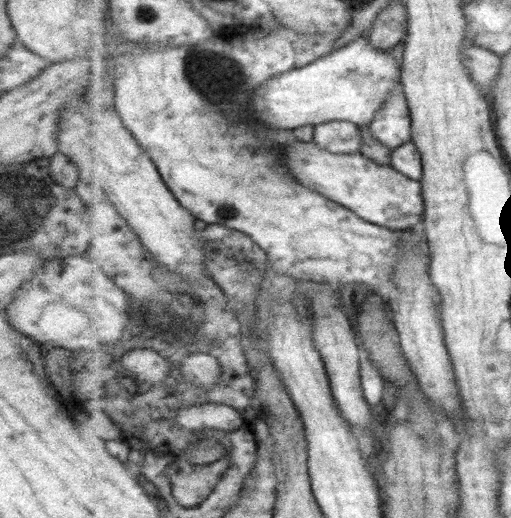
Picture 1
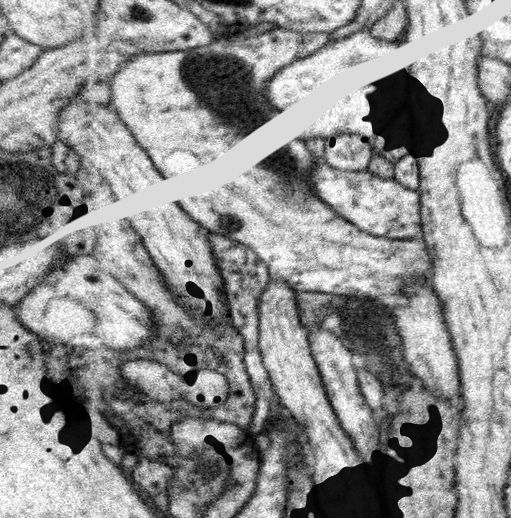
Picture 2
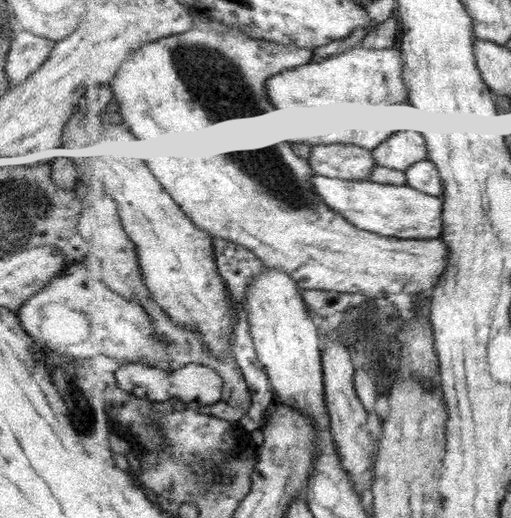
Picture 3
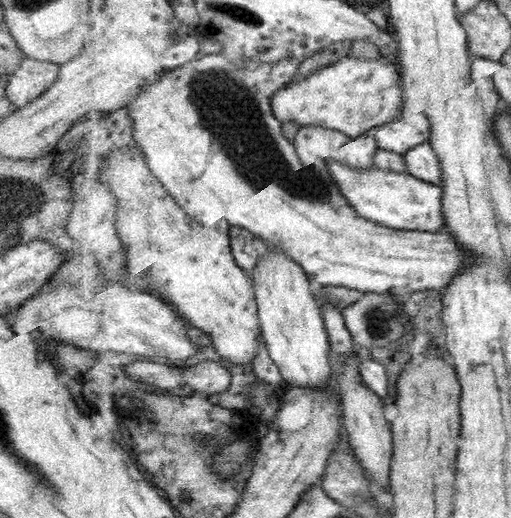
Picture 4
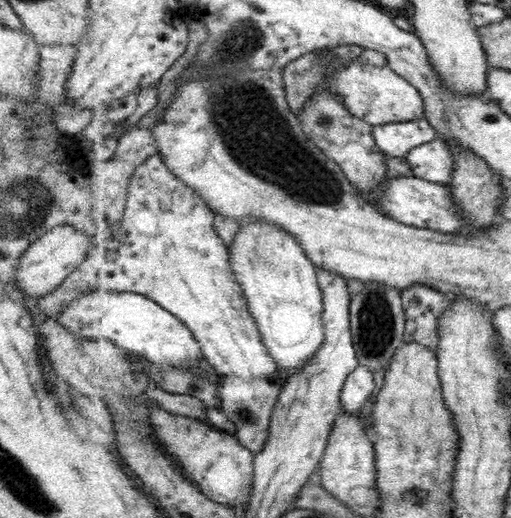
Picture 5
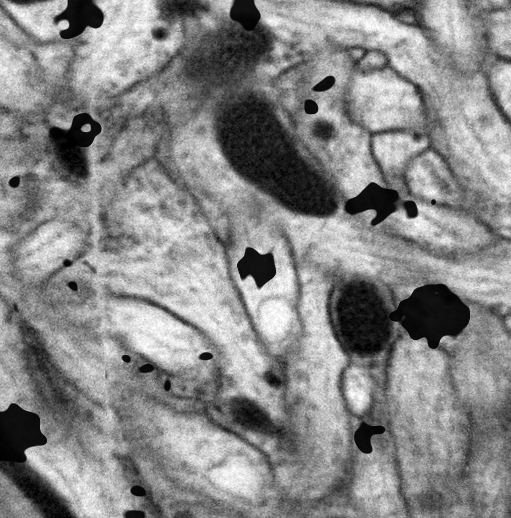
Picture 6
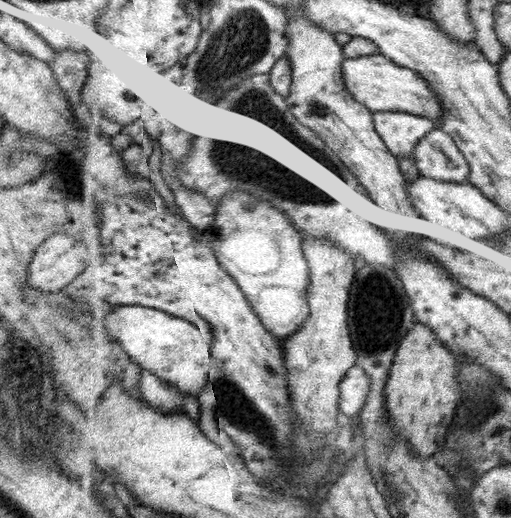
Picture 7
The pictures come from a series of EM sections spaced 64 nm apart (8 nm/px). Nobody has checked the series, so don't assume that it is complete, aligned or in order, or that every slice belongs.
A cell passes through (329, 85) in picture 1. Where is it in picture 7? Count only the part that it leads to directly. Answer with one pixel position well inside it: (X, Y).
(378, 83)

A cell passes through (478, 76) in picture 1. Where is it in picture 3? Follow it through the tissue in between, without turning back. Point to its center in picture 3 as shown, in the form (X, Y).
(501, 69)

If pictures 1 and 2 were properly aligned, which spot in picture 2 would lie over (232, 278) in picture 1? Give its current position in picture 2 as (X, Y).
(237, 292)

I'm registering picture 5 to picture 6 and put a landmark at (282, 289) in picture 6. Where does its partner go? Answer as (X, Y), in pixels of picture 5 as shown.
(300, 293)

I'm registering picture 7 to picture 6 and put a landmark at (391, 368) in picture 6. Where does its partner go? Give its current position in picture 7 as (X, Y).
(392, 367)

